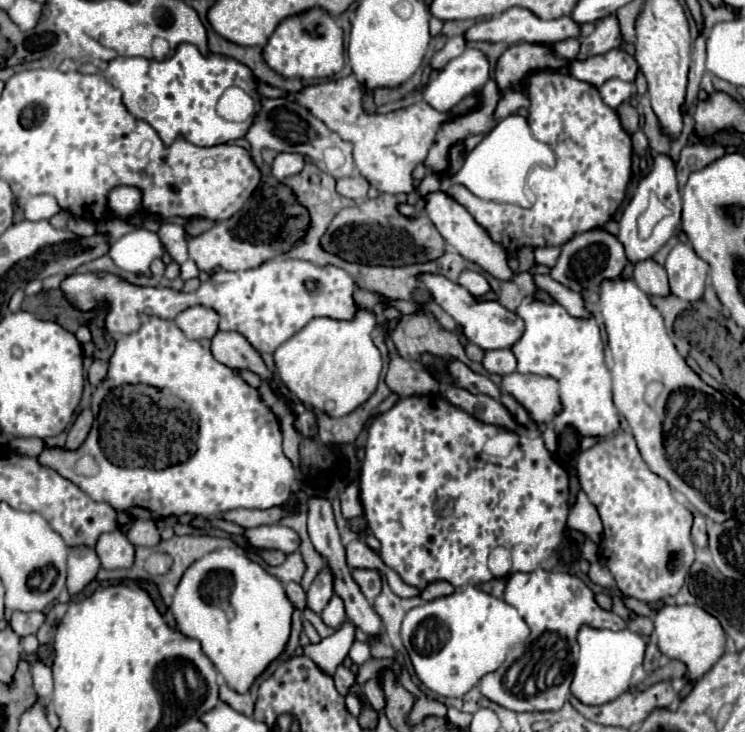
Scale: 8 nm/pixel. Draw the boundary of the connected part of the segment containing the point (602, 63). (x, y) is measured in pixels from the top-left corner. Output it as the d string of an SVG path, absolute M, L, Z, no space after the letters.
M614 48L606 54L592 56L584 62L572 60L568 70L578 80L600 88L610 78L620 78L624 82L634 82L636 74L638 74L638 64L636 64L634 56L628 54L624 48Z

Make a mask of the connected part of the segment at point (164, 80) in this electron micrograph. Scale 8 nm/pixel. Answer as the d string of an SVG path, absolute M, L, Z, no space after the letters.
M182 44L176 54L168 60L146 60L146 58L114 58L104 76L114 88L122 92L124 106L140 120L146 120L162 138L166 146L174 143L176 138L184 138L196 146L214 146L224 144L236 138L242 138L250 126L250 122L230 122L218 116L216 104L226 86L230 86L230 78L238 80L238 86L252 88L252 96L256 96L254 74L244 64L210 54L202 56L196 46Z

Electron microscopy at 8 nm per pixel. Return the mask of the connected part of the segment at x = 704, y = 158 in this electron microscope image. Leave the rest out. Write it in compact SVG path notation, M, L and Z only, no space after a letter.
M694 144L694 146L686 146L680 152L678 164L676 164L676 176L678 176L678 186L684 186L688 176L694 170L702 170L704 166L716 162L718 158L722 158L726 154L724 146L720 144Z

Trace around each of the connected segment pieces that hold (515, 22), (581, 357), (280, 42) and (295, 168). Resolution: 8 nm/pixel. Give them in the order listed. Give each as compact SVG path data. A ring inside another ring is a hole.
M510 8L504 14L492 16L490 20L482 20L478 24L474 24L468 32L466 32L466 40L468 42L476 42L476 40L486 40L486 42L540 42L540 44L556 44L560 40L568 40L568 38L578 38L580 36L580 24L576 24L570 16L562 16L556 20L542 20L536 14L532 14L530 10L524 8Z
M534 300L532 304L522 304L516 310L516 314L524 320L524 334L512 346L512 352L518 358L518 372L552 376L560 384L562 412L554 418L554 424L556 426L574 426L578 430L578 434L582 434L582 436L608 438L608 436L616 434L616 430L618 430L618 410L612 402L610 372L604 364L604 344L602 344L602 338L600 338L596 318L588 318L588 320L572 318L560 304L544 304L540 300Z
M310 10L286 18L264 46L264 60L284 78L330 78L344 66L344 36L334 16L324 10Z
M280 152L274 158L274 164L272 164L272 176L276 176L276 178L288 178L288 176L298 174L302 170L302 166L304 166L304 156L302 154Z

